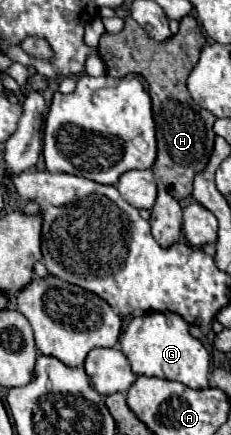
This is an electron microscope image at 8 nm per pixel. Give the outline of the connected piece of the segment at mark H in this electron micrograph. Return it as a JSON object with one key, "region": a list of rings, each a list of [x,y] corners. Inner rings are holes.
{"region":[[[129,16],[125,18],[125,26],[119,34],[103,32],[97,52],[107,64],[107,74],[113,78],[121,78],[123,74],[141,74],[149,82],[149,94],[153,100],[153,118],[157,126],[157,160],[153,164],[155,178],[167,188],[167,192],[175,198],[187,198],[193,190],[193,176],[201,172],[209,156],[213,152],[215,132],[213,122],[215,116],[203,108],[199,108],[185,86],[185,80],[191,68],[197,64],[201,48],[205,46],[205,34],[193,16],[185,16],[181,20],[179,32],[167,42],[151,40],[143,28]]]}

